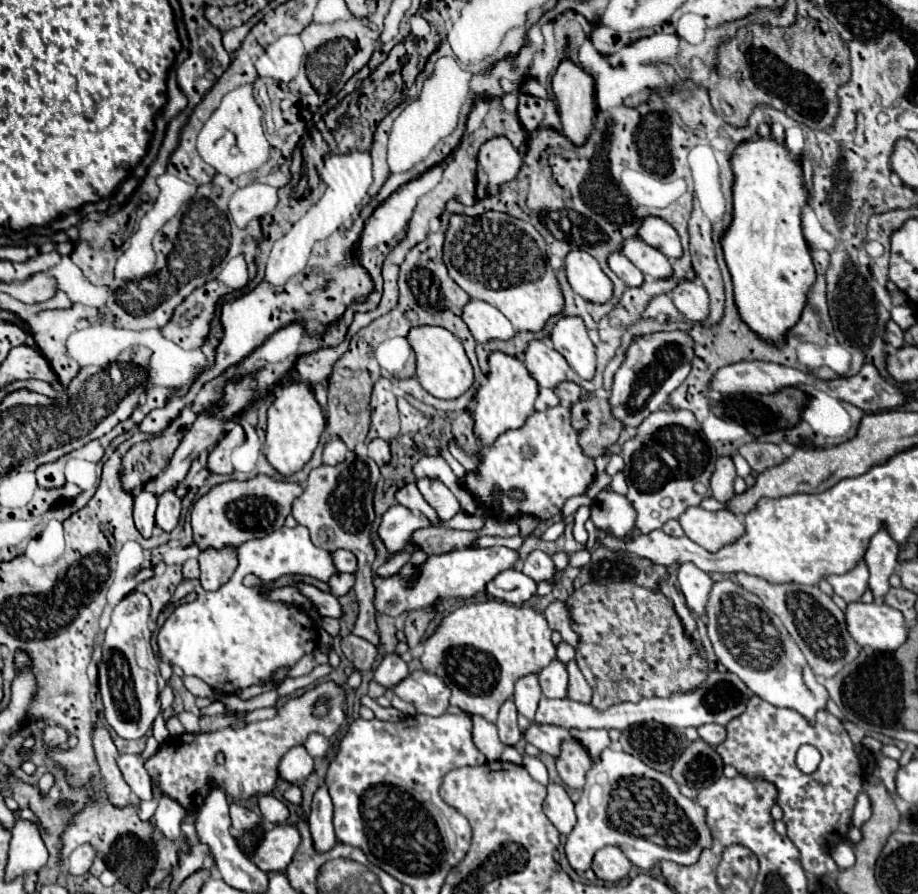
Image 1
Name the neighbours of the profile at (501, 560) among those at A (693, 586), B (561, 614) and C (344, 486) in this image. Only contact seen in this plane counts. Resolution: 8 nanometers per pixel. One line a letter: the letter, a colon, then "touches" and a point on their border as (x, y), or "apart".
A: apart
B: apart
C: touches (374, 595)

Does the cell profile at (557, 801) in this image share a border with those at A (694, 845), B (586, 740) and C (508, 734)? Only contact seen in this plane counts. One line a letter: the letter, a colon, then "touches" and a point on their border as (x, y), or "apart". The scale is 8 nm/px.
A: touches (575, 817)
B: apart
C: apart

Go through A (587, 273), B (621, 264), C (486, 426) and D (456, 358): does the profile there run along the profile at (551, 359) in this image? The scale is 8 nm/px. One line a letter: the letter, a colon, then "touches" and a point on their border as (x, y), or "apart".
A: apart
B: apart
C: touches (529, 372)
D: apart

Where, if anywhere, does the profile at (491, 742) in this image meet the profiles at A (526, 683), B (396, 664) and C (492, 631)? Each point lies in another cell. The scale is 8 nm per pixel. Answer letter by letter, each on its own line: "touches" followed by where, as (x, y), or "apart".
A: apart
B: apart
C: touches (483, 717)

